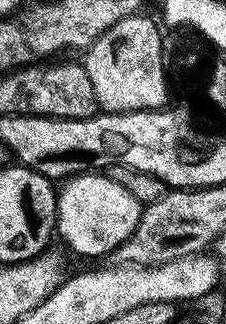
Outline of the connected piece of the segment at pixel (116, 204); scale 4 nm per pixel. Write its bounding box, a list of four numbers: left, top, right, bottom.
[57,173,143,256]

